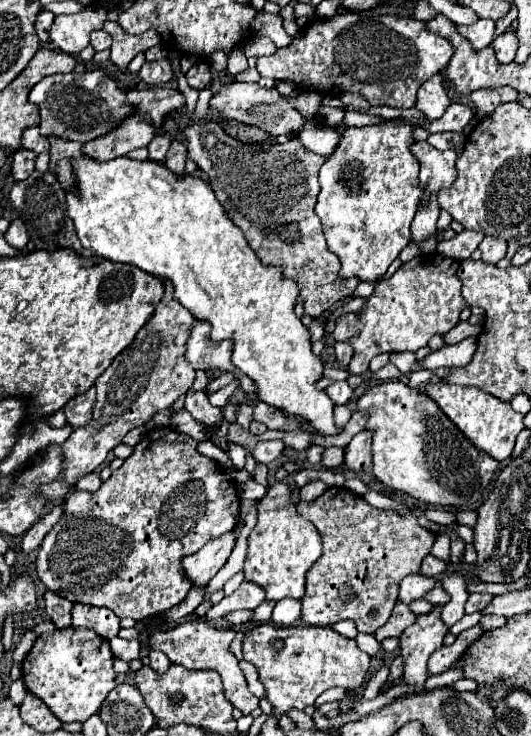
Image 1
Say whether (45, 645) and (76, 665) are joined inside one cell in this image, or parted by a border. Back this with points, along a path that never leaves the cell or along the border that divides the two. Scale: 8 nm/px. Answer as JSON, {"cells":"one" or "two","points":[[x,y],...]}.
{"cells":"one","points":[[60,656]]}

